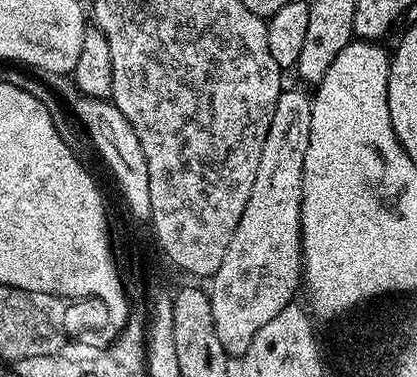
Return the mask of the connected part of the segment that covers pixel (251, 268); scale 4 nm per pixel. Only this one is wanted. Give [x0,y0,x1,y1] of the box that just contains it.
[208,89,311,356]

